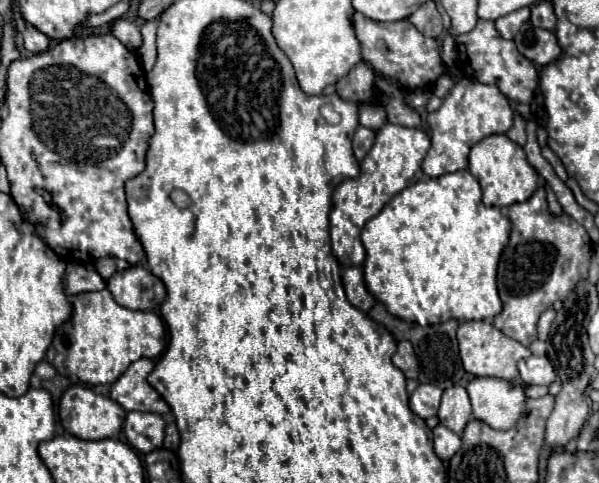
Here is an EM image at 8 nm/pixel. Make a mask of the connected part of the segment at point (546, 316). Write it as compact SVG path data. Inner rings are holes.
M546 310L546 312L540 316L540 322L538 322L538 338L540 338L540 340L546 340L546 338L548 338L550 324L552 324L554 318L556 318L556 312L554 312L554 310Z

